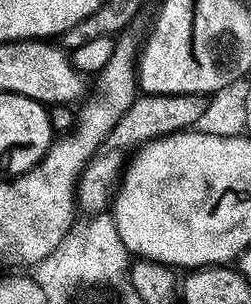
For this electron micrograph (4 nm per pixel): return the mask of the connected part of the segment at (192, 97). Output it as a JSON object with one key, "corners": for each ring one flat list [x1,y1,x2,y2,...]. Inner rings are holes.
{"corners":[[200,94,138,95,134,104,126,110,125,116,114,126,113,132,102,142,98,152,87,162,76,190,78,207,87,214,102,213,110,205,114,192,122,181,122,173,136,150,153,139,194,127,206,106,206,97]]}

